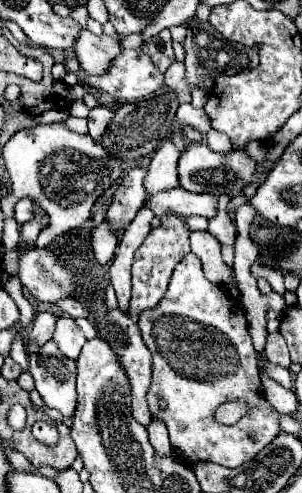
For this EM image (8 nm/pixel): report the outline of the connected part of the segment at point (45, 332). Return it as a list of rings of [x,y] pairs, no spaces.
[[[40,312],[32,324],[32,330],[28,334],[28,352],[34,354],[42,348],[44,342],[48,342],[54,334],[54,324],[56,324],[56,316],[50,312]]]

